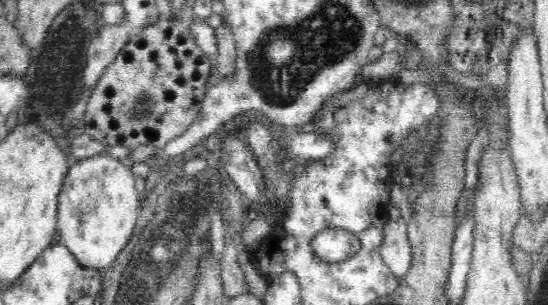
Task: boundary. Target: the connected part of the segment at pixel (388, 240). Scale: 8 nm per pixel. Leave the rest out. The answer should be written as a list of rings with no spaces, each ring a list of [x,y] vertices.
[[[406,211],[399,221],[388,220],[384,226],[380,256],[386,266],[399,277],[403,277],[411,265],[411,246],[407,235],[409,215]]]

